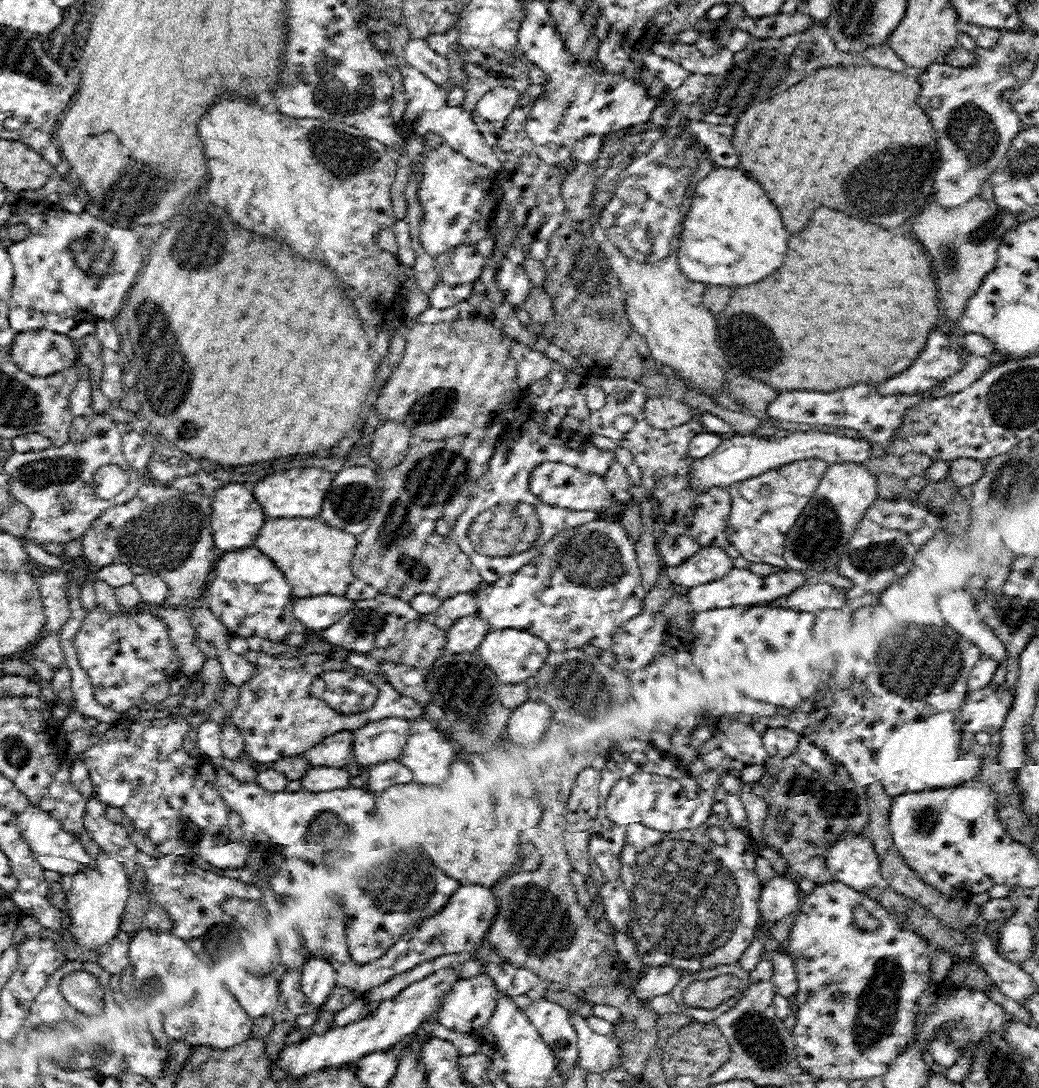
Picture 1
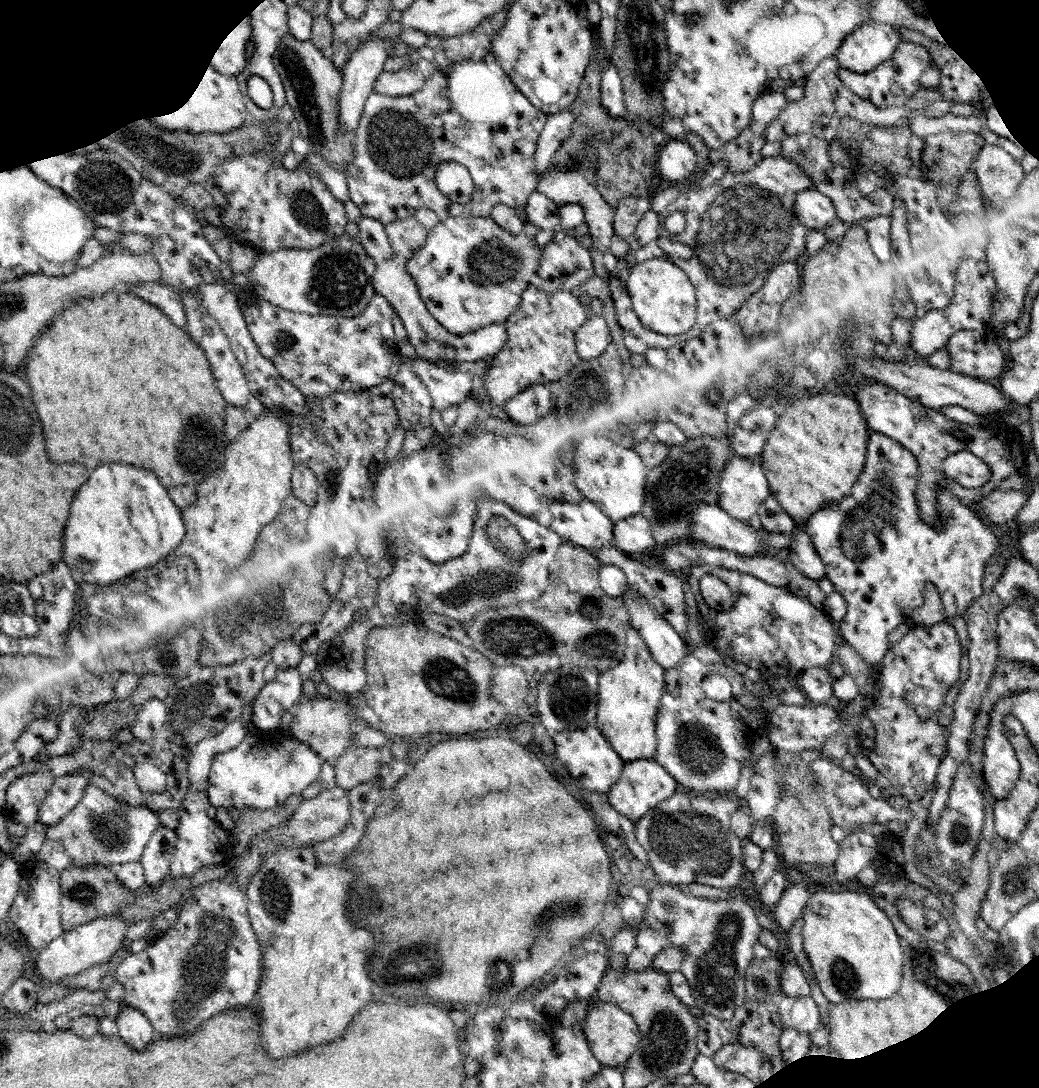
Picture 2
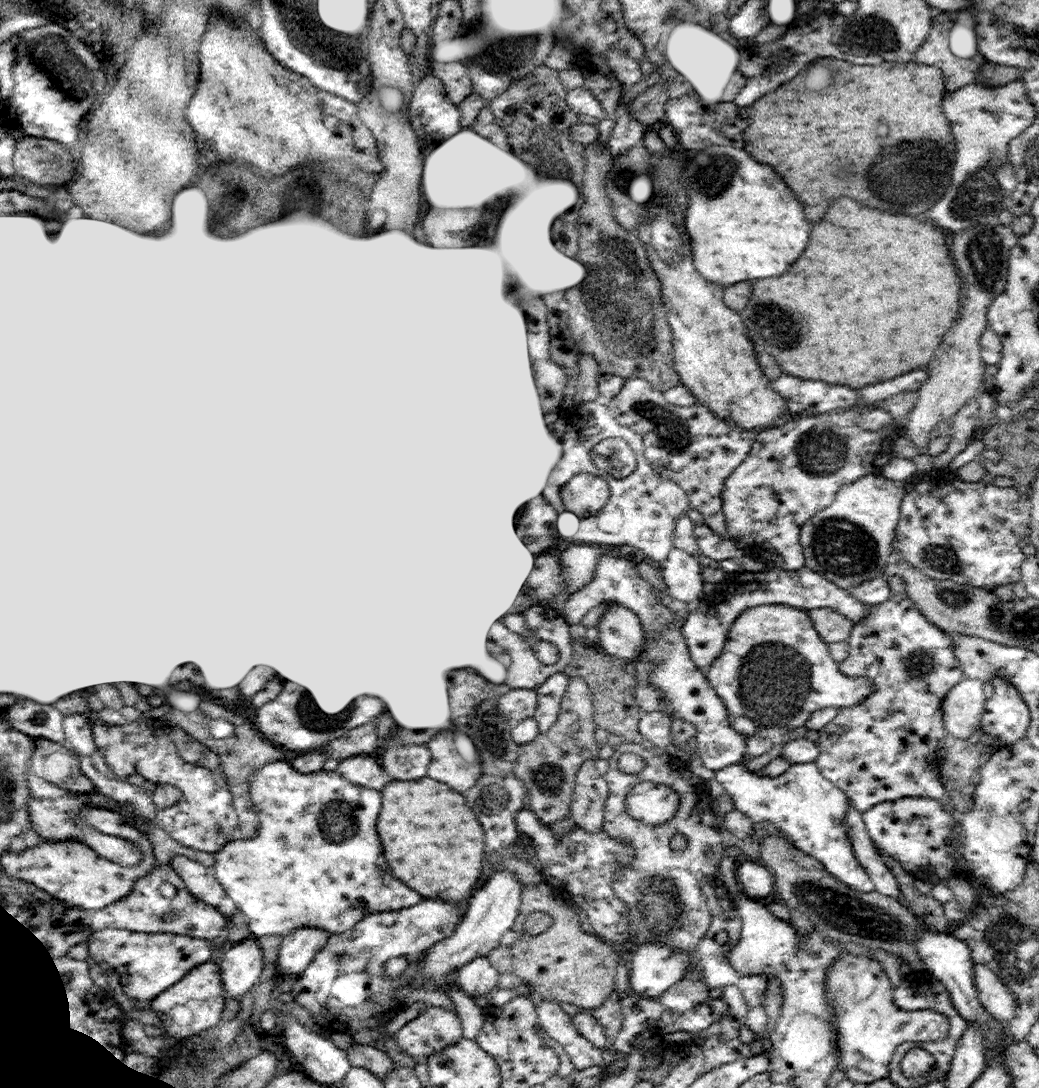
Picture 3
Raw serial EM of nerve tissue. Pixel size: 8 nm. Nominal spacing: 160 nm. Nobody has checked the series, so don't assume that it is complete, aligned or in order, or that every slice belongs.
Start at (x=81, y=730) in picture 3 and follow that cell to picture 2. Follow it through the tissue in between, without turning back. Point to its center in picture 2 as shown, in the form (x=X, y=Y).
(x=847, y=796)

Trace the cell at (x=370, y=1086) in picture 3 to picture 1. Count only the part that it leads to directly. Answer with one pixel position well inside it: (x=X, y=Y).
(x=375, y=1071)

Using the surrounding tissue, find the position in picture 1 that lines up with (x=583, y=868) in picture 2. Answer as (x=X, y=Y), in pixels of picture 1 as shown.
(x=192, y=422)

